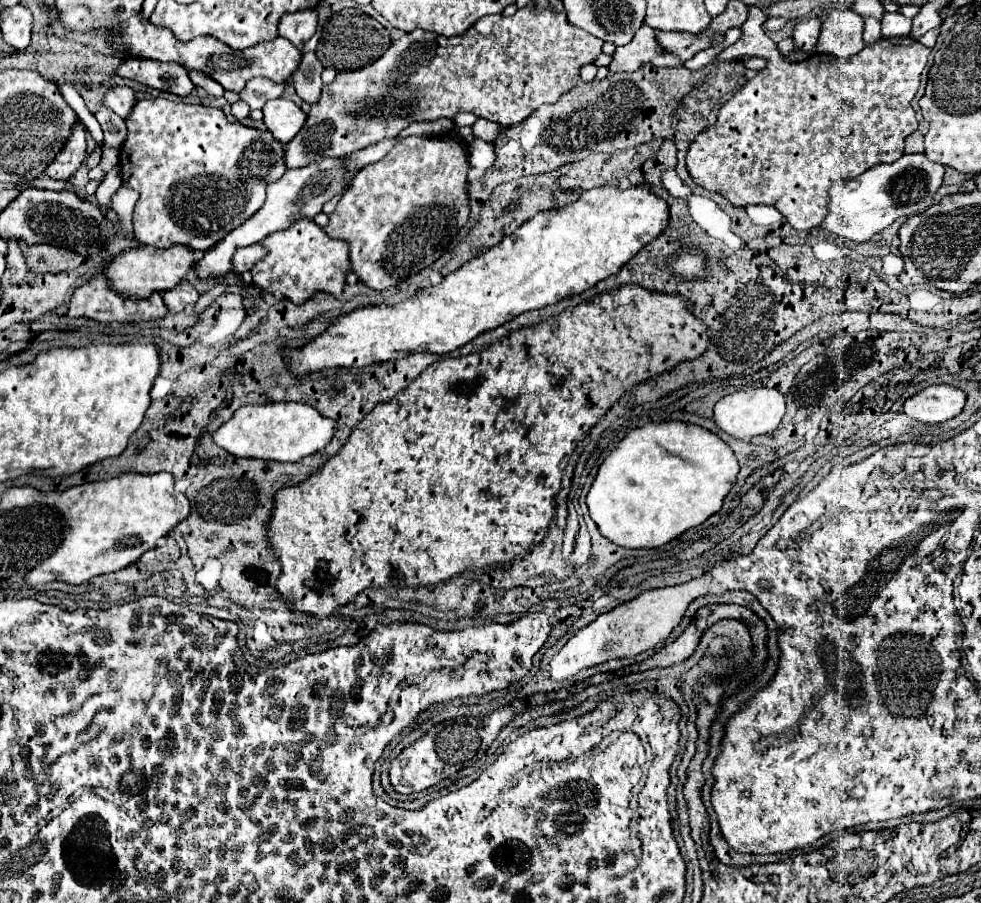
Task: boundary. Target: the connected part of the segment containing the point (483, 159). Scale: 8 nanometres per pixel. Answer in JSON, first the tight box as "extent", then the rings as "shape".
{"extent":[469,139,495,169],"shape":[[[473,139],[469,143],[469,163],[477,169],[489,169],[495,163],[495,145],[483,139]]]}

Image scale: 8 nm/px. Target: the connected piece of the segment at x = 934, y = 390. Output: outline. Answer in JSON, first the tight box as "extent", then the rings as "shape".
{"extent":[905,385,965,423],"shape":[[[931,385],[905,401],[905,415],[921,423],[943,423],[965,407],[965,393],[951,385]]]}

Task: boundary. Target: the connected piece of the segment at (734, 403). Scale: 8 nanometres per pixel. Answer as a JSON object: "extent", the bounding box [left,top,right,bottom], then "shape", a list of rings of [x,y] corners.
{"extent":[715,387,785,441],"shape":[[[759,387],[759,389],[741,389],[737,393],[725,395],[723,399],[717,401],[715,405],[715,423],[721,431],[725,431],[731,437],[749,441],[757,435],[765,435],[777,429],[779,421],[785,415],[785,395],[781,395],[777,389],[767,389],[767,387]]]}

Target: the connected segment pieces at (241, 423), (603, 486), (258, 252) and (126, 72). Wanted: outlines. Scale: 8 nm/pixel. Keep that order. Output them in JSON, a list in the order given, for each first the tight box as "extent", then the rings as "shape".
[{"extent":[213,403,335,463],"shape":[[[265,403],[237,409],[233,417],[213,433],[213,441],[235,457],[293,463],[321,451],[331,441],[333,433],[335,421],[323,417],[307,403]]]},{"extent":[587,421,739,549],"shape":[[[681,421],[649,423],[631,431],[603,461],[587,493],[587,505],[591,519],[599,527],[599,533],[611,543],[625,549],[655,549],[715,515],[735,485],[737,473],[739,465],[731,447],[715,433]]]},{"extent":[233,243,267,273],"shape":[[[261,243],[237,249],[235,257],[233,257],[233,265],[235,265],[235,273],[243,273],[243,271],[251,271],[253,265],[257,261],[261,261],[267,255],[267,249]]]},{"extent":[115,59,193,97],"shape":[[[125,59],[115,75],[133,79],[147,87],[169,91],[179,97],[185,97],[193,91],[193,81],[185,67],[177,63],[161,63],[161,61],[145,61],[145,59]]]}]

